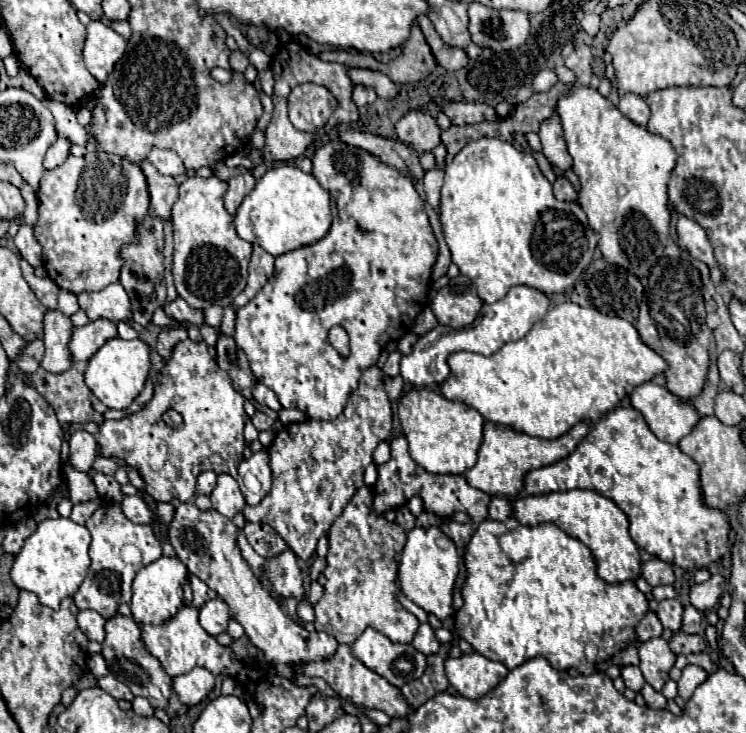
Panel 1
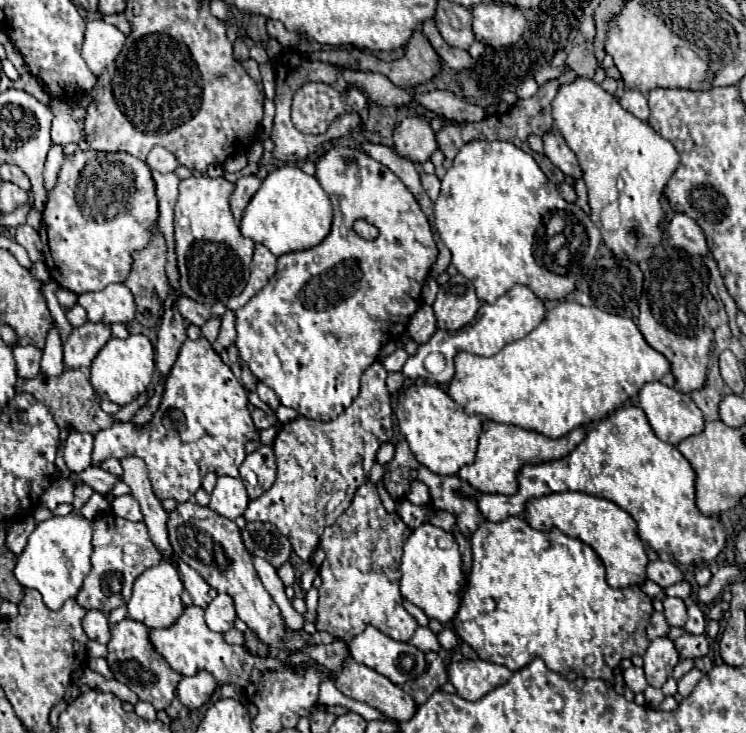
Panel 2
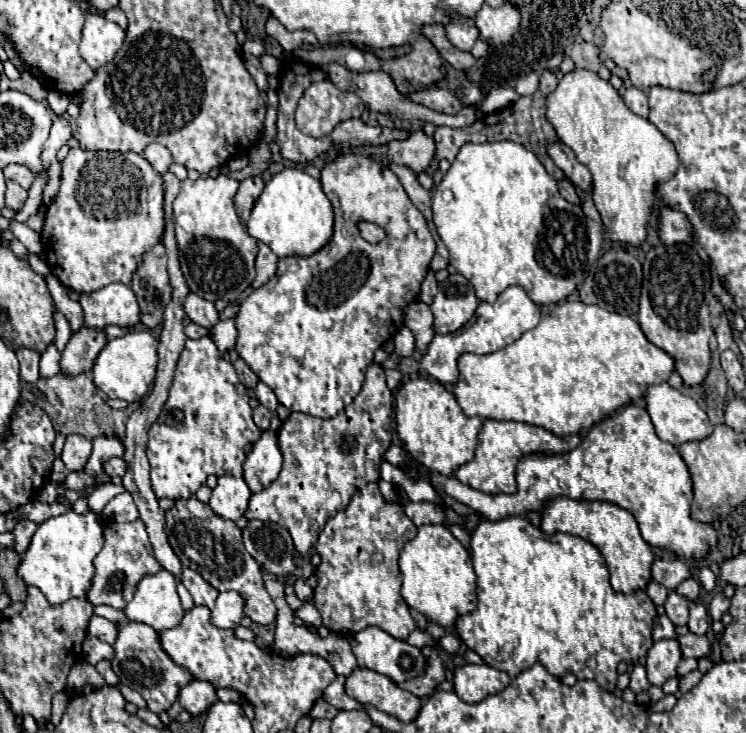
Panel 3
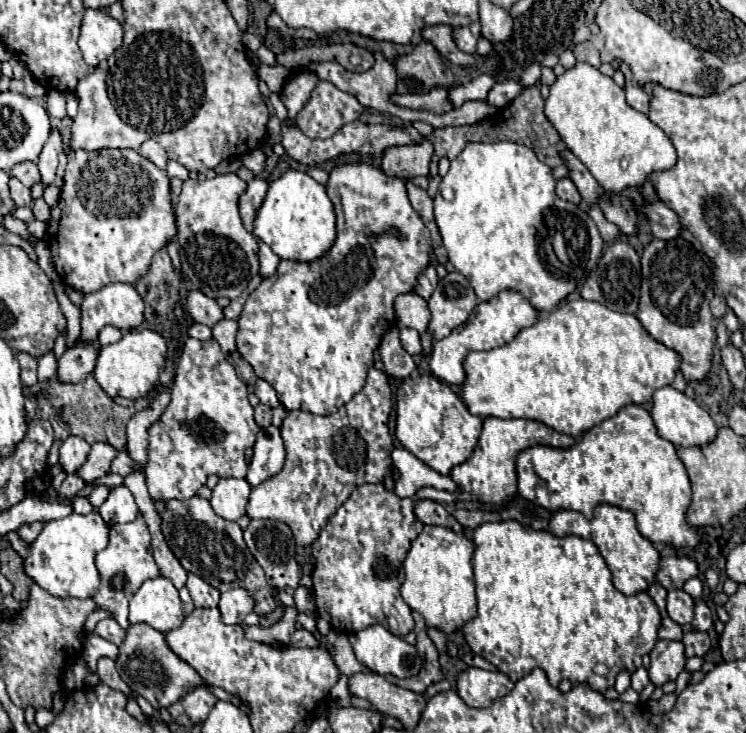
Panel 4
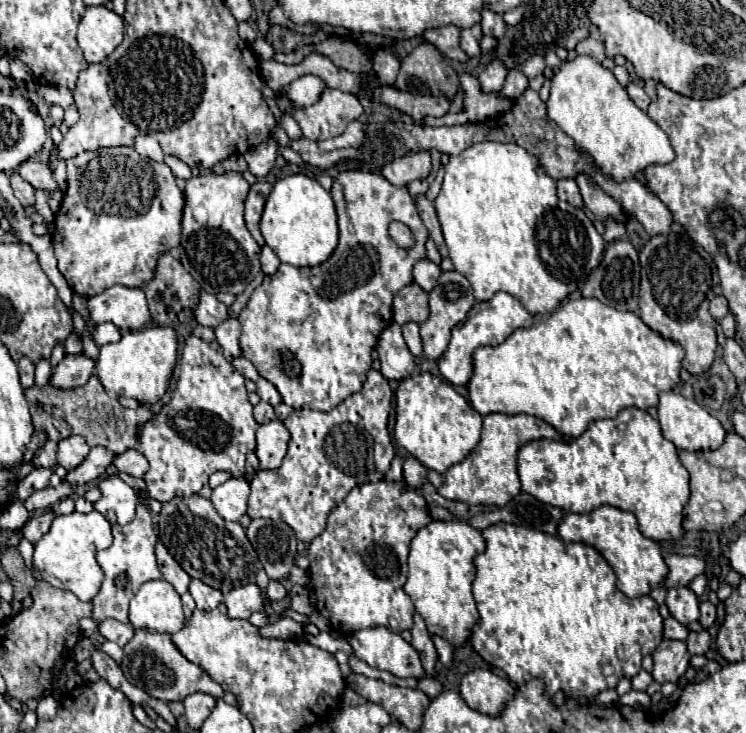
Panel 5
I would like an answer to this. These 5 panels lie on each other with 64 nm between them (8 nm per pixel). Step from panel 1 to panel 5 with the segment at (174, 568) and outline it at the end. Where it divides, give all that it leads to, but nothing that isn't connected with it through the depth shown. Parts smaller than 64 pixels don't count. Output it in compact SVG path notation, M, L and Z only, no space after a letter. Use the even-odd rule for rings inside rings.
M150 580L146 582L130 600L130 624L138 630L150 630L150 632L168 632L174 634L184 626L184 612L182 612L182 602L172 584L166 580Z

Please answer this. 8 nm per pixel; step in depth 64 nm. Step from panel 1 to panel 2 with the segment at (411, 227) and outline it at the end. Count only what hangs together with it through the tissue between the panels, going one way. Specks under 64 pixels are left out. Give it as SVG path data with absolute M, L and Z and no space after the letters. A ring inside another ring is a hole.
M334 146L318 160L316 178L326 192L338 196L346 230L328 234L324 242L310 250L290 252L278 258L276 276L254 294L248 304L236 310L236 348L254 376L270 386L284 406L294 408L306 418L326 422L334 420L358 396L360 376L376 362L380 348L406 334L410 316L420 306L422 286L438 250L428 218L414 196L394 172L368 154L346 146ZM358 218L364 218L380 230L374 242L360 238L352 230Z

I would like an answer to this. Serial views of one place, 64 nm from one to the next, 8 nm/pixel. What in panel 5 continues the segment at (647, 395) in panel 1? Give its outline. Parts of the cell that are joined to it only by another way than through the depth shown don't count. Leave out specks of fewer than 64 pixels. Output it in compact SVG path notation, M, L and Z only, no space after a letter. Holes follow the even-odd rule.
M660 392L660 404L658 404L658 422L662 426L662 434L678 448L678 450L716 450L722 446L726 438L726 430L722 424L710 416L708 410L698 406L694 400L684 398L680 392Z

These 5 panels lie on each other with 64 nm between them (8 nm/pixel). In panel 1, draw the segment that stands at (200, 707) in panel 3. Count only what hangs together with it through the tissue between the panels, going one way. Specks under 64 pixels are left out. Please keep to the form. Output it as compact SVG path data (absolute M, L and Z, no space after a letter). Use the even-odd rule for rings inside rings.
M194 668L188 674L174 678L174 692L186 706L200 704L214 688L214 676L206 668Z

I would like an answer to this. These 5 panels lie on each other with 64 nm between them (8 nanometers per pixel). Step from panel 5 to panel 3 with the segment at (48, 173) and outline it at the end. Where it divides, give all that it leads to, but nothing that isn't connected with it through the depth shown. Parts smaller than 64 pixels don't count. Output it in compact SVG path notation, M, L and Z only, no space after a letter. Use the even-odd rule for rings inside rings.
M10 164L10 166L6 166L4 168L4 176L8 180L16 180L26 190L32 186L32 180L36 178L34 172L28 166L24 166L24 164Z

